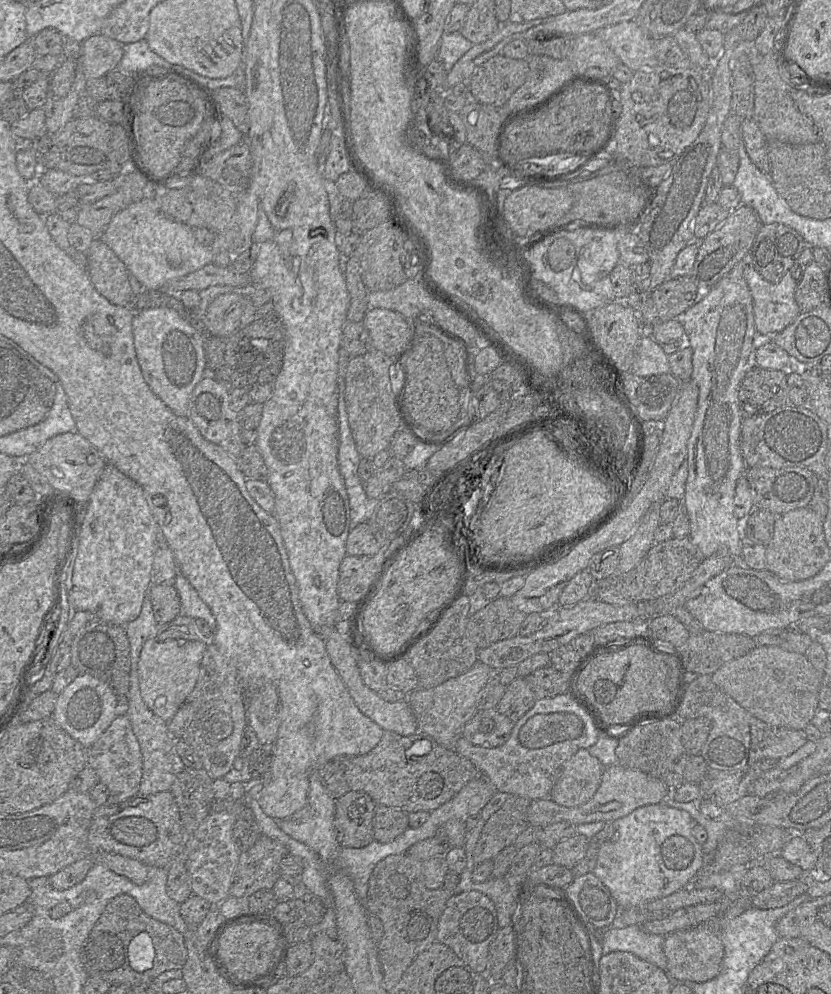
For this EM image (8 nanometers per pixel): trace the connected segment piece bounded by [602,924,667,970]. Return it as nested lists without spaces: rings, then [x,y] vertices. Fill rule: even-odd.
[[[616,924],[604,930],[602,950],[604,955],[614,951],[630,952],[640,959],[666,970],[664,939],[665,935],[647,933],[641,925]]]

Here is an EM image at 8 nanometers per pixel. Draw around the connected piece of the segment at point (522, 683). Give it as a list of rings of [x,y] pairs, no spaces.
[[[517,677],[506,686],[497,709],[513,721],[521,718],[536,702],[537,697],[525,677]]]

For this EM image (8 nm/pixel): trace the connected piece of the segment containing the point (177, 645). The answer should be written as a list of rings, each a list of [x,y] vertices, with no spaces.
[[[184,615],[177,616],[169,623],[158,624],[155,636],[145,642],[138,663],[140,693],[146,706],[164,721],[171,721],[193,691],[205,649],[206,642],[197,634],[194,619]]]

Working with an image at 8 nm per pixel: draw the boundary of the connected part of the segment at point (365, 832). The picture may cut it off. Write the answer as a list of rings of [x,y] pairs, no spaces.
[[[353,790],[336,800],[334,828],[342,847],[363,848],[374,840],[376,806],[368,794]]]

